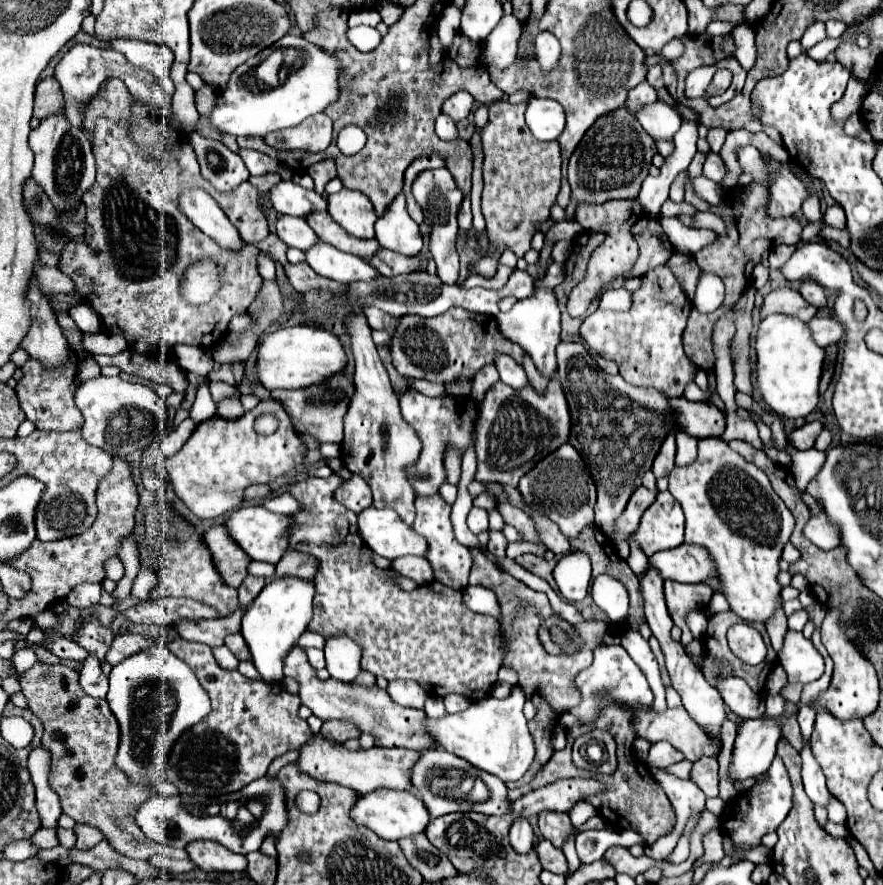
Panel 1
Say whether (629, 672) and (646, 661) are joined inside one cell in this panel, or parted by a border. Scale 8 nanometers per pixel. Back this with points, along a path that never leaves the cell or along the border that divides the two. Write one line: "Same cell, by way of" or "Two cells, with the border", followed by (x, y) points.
Two cells, with the border (620, 644), (646, 675), (654, 695), (652, 706)

